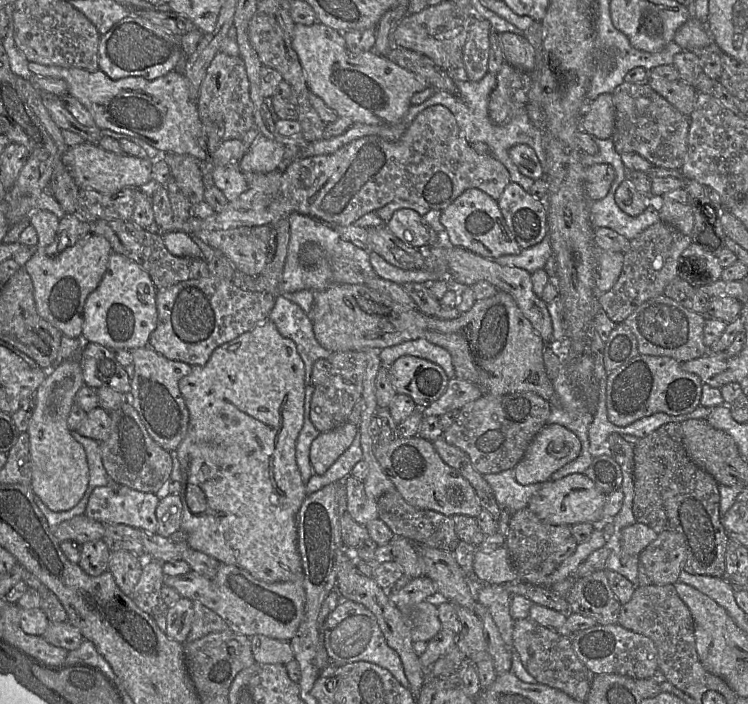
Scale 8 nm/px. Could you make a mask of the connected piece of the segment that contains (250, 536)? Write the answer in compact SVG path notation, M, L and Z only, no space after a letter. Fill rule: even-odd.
M267 319L252 330L217 347L205 365L192 366L190 374L179 381L179 390L189 411L188 431L176 450L180 462L182 481L179 497L183 511L181 529L187 534L187 545L204 553L221 564L237 566L254 578L266 583L296 580L301 575L301 557L298 552L298 513L307 497L305 484L296 462L296 441L304 423L305 367L296 344L283 337L274 323Z

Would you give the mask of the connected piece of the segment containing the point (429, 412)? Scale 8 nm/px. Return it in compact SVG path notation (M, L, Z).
M454 377L449 379L444 394L428 407L421 410L424 417L441 416L454 409L461 409L466 404L480 398L481 390L473 383Z

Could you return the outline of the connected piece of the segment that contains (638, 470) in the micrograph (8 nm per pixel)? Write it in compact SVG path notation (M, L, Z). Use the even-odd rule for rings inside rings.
M679 423L664 424L634 445L632 474L632 510L636 522L649 526L657 533L671 531L684 537L687 547L684 571L725 577L725 554L730 537L719 512L719 484L689 458Z

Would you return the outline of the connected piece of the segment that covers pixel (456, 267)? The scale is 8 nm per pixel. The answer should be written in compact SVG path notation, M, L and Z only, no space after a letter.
M441 241L436 245L445 247L448 279L455 285L455 288L457 285L472 286L479 281L489 282L495 286L497 290L507 292L514 298L523 315L529 320L534 330L546 344L550 344L553 341L551 315L547 309L547 303L539 298L533 291L531 273L517 267L502 266L494 260L482 257L465 248L450 246L445 241Z

